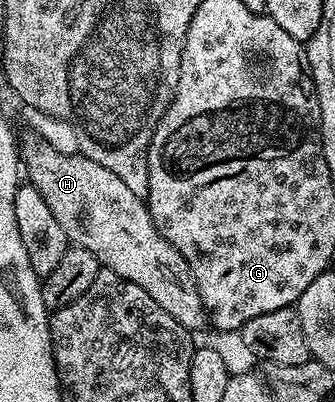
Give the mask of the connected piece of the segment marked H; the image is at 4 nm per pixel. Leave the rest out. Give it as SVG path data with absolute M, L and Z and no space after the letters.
M32 131L20 134L19 161L28 184L43 195L47 207L51 207L51 215L55 215L59 227L63 227L70 246L78 245L91 251L102 267L143 287L143 291L147 291L147 295L151 295L151 299L184 329L206 328L207 310L199 295L195 275L191 275L191 267L187 267L187 259L163 239L151 219L148 204L135 195L119 175L107 171L107 167L99 167L95 159L80 152L55 151L51 143Z

